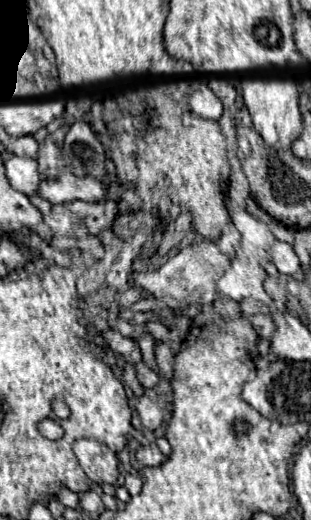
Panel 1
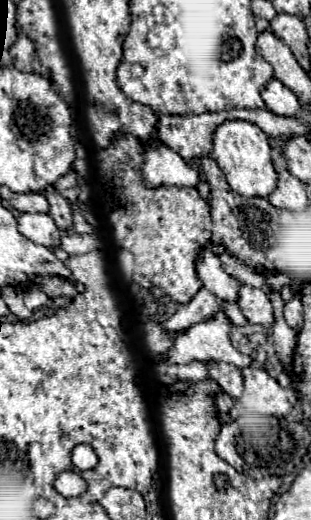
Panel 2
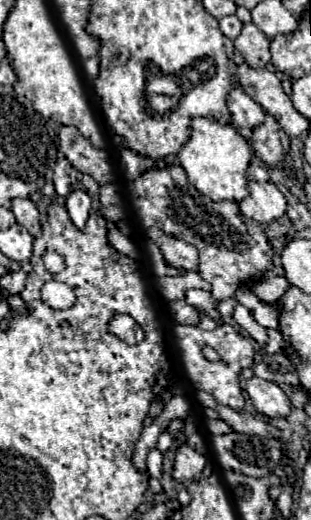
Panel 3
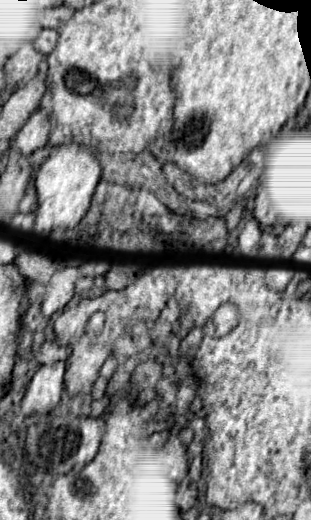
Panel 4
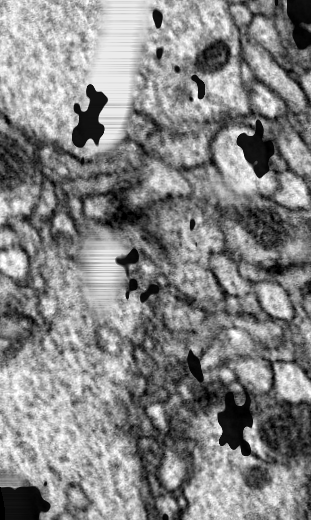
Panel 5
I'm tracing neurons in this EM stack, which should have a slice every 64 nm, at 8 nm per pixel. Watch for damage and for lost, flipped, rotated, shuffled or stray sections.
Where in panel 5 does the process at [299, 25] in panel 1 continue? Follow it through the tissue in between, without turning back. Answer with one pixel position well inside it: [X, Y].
[265, 67]

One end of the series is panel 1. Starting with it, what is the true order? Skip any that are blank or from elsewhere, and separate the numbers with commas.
1, 2, 5, 4, 3

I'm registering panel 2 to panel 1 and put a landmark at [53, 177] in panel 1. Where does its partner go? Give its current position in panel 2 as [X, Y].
[73, 233]

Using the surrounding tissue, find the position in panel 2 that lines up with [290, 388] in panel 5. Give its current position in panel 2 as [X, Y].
[261, 397]

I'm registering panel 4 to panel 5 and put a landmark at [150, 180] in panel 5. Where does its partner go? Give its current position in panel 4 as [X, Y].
[157, 203]

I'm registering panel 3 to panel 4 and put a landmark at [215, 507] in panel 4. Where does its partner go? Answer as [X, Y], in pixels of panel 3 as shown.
[135, 514]

